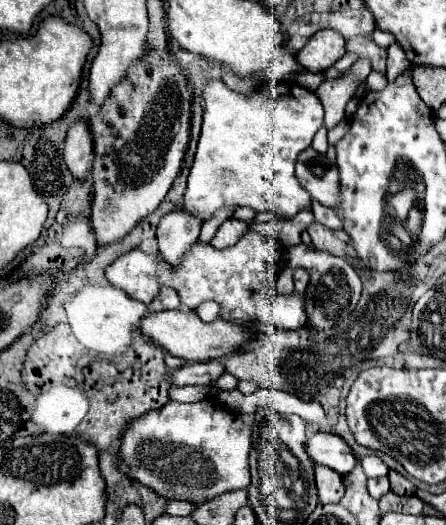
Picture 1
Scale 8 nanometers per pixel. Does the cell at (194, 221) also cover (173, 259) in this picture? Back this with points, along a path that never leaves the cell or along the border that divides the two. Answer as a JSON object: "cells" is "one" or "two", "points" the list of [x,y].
{"cells":"one","points":[[189,238]]}

